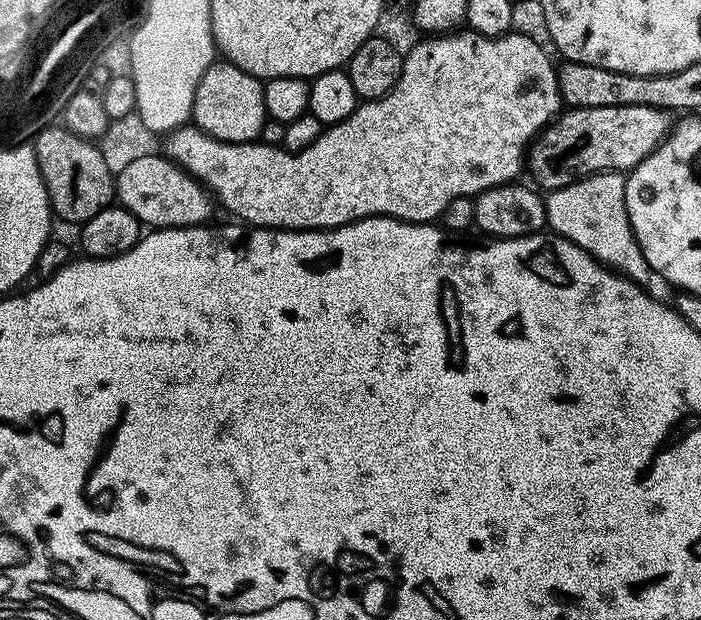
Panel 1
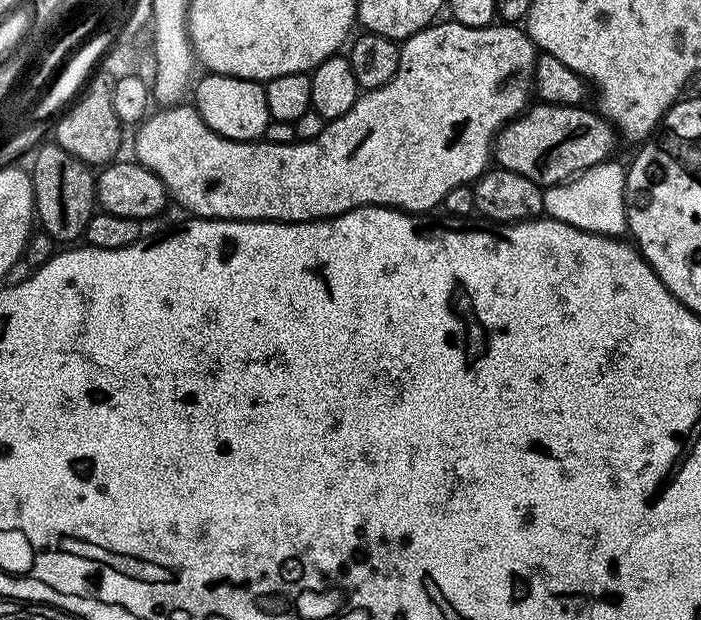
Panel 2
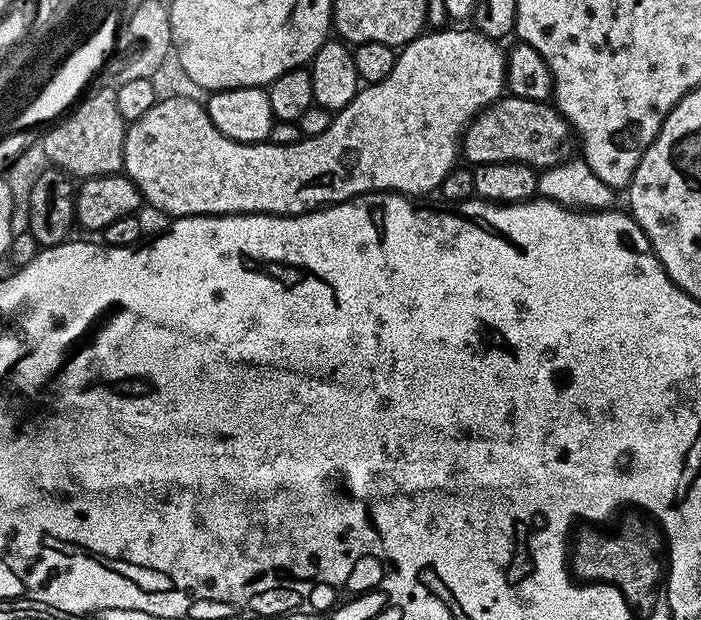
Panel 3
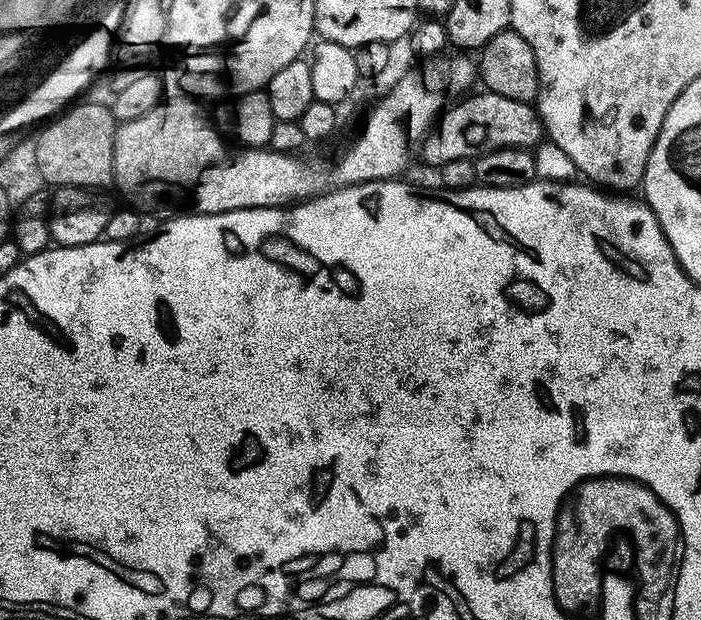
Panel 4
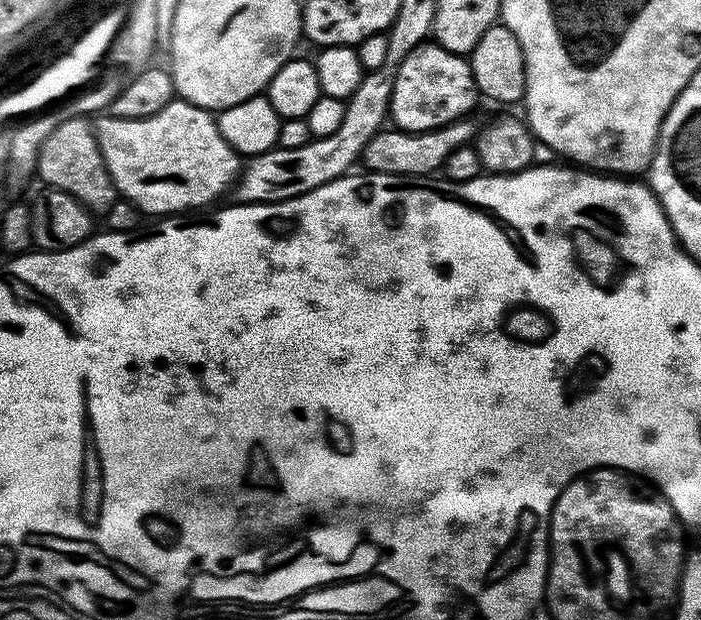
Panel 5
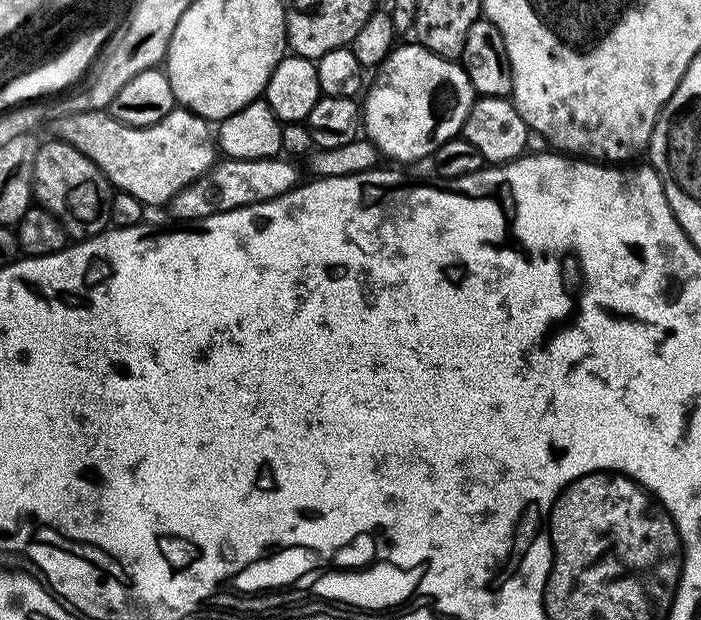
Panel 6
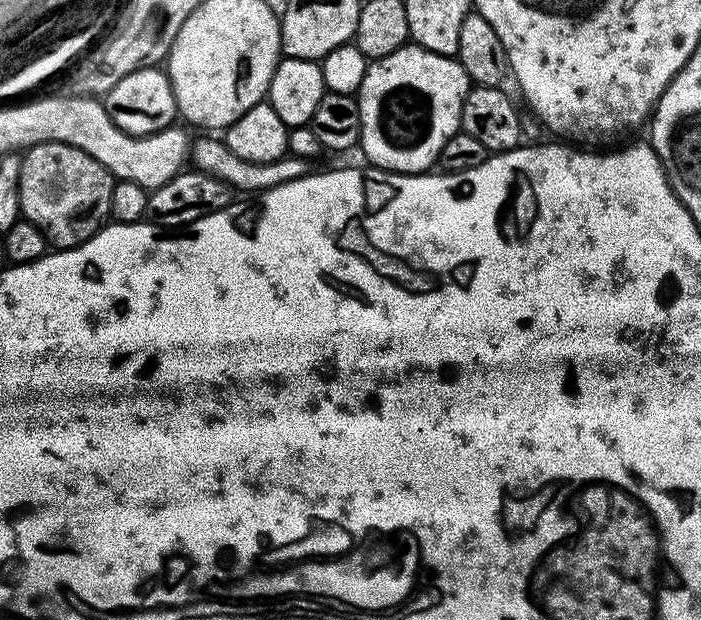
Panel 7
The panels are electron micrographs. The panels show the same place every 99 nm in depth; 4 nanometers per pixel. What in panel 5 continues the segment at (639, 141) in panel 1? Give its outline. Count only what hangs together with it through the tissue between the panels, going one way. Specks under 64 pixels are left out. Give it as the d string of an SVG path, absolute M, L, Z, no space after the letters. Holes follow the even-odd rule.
M471 119L455 120L445 128L435 128L429 132L401 132L399 130L381 130L370 138L362 155L363 167L370 172L381 172L391 176L405 178L428 178L439 173L444 167L446 158L459 148L471 145L478 131Z

